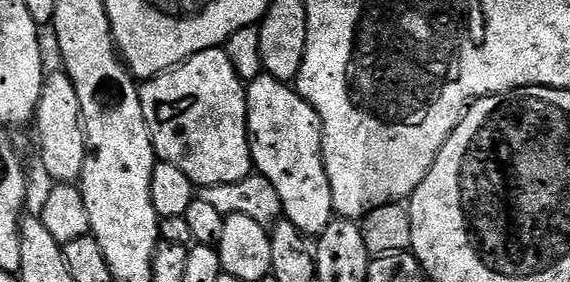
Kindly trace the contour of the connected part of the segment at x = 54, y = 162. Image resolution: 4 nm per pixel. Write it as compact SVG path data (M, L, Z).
M62 69L48 70L43 80L41 97L35 110L33 128L39 134L39 159L43 162L43 171L55 183L75 183L83 178L83 162L87 156L87 135L83 132L83 114L81 101L77 101L77 89L67 72Z

